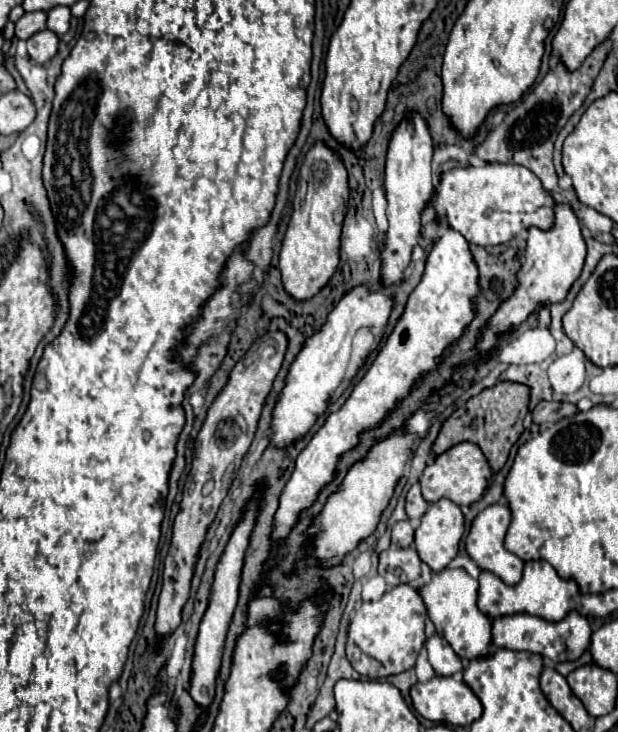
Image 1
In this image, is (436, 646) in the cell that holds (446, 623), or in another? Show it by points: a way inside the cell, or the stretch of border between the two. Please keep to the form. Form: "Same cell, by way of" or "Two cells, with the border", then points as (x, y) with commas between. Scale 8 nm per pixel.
Two cells, with the border (437, 634), (444, 637), (445, 641), (448, 641), (449, 645), (453, 648), (453, 651), (465, 662)

